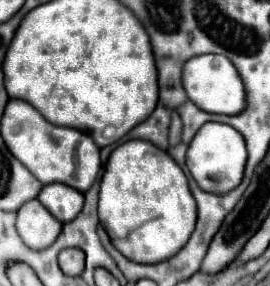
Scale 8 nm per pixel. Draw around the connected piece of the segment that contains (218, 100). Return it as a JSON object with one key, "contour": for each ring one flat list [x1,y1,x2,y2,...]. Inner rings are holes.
{"contour":[[201,54,193,56,185,62,185,68,181,70,181,84,187,92,187,98,199,106,205,112,213,114,237,114,245,108,245,90,243,82,235,70,235,66,219,54]]}

